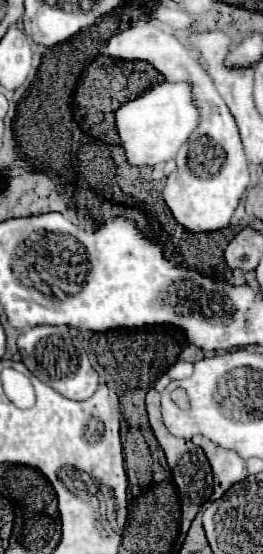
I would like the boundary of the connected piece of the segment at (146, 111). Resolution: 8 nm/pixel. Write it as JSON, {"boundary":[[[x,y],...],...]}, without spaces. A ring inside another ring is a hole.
{"boundary":[[[164,82],[140,98],[122,104],[116,112],[116,128],[128,162],[136,166],[156,166],[172,160],[198,126],[198,118],[198,106],[192,98],[190,82]]]}

